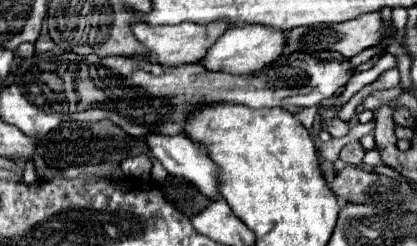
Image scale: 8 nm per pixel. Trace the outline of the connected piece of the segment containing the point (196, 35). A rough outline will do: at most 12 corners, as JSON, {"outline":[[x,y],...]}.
{"outline":[[225,20],[133,24],[145,56],[163,66],[201,62]]}

